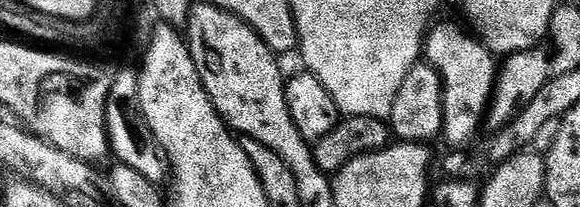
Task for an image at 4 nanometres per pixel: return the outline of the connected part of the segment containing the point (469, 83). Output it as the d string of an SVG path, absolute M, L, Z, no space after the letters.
M440 23L429 30L423 54L426 62L442 77L444 86L444 133L453 148L460 149L483 128L486 123L488 104L496 87L497 56L487 51L475 34L469 33L456 23Z

